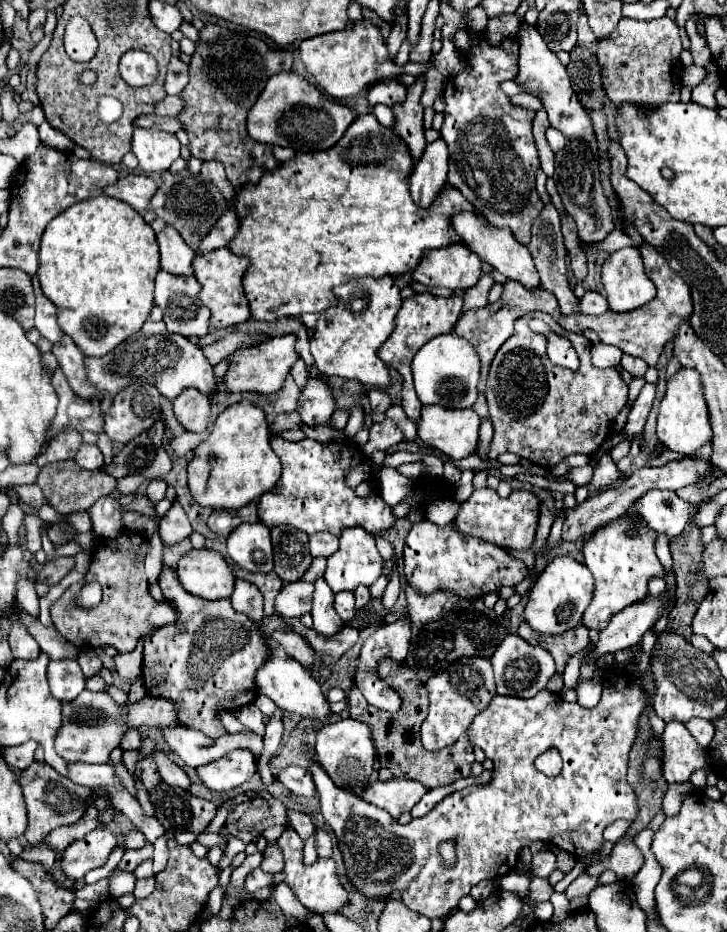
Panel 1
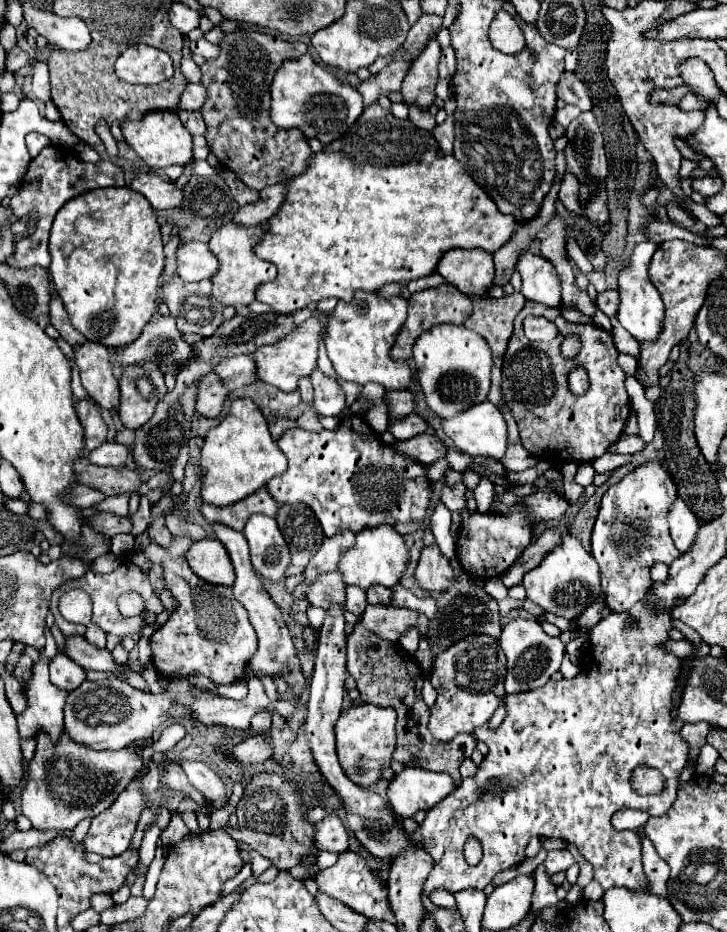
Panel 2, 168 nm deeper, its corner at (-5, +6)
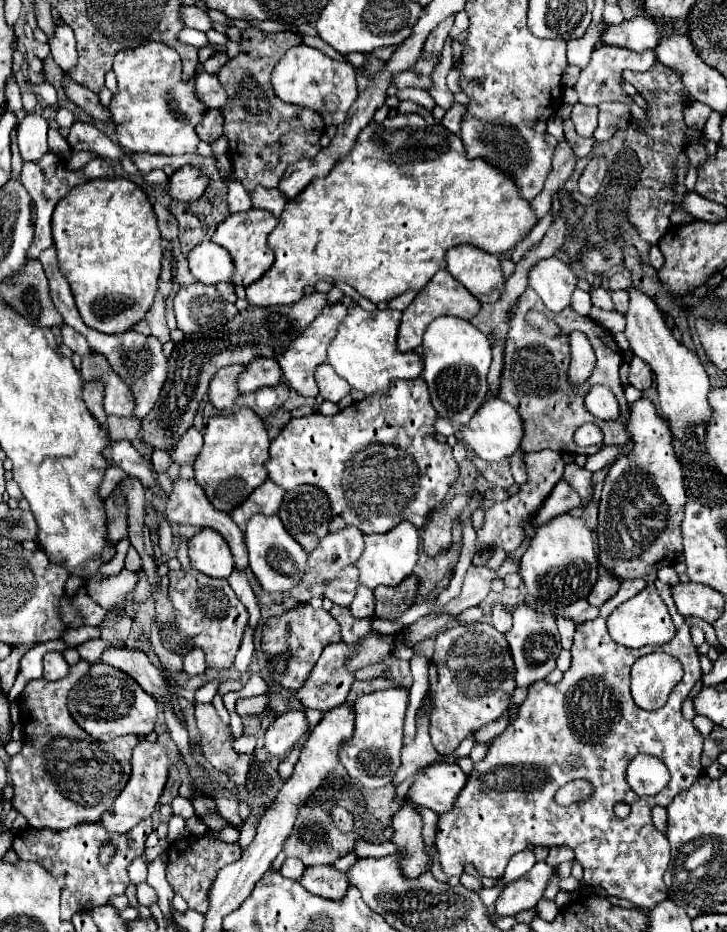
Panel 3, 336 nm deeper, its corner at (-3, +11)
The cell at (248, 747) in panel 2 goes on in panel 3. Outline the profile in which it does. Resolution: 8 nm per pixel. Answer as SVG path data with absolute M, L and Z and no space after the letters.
M290 711L282 717L276 717L264 735L264 749L270 755L286 755L300 739L304 739L306 727L308 723L302 711Z

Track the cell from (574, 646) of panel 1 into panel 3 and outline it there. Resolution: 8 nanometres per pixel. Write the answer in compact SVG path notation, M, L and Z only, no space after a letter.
M602 573L598 583L594 585L590 597L588 597L588 603L592 607L600 607L610 597L614 597L614 593L618 593L618 587L620 587L620 581L616 577L610 577L610 573Z

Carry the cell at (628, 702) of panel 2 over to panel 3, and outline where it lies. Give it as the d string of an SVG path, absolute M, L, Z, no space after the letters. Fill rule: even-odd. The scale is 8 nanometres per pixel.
M622 581L620 591L606 601L600 607L600 615L594 621L586 621L584 625L576 627L574 635L574 645L572 645L572 665L564 673L560 683L548 683L548 681L538 681L530 685L528 695L524 703L518 709L518 715L514 721L500 733L492 745L488 747L488 753L482 761L474 763L472 773L468 775L468 781L464 789L458 793L454 807L442 815L438 815L438 827L436 827L436 847L440 853L440 865L442 871L452 877L462 877L464 875L464 865L474 863L476 871L482 877L502 877L504 869L510 861L510 857L518 851L524 851L530 847L530 843L538 845L566 845L576 853L576 861L584 867L584 883L586 885L600 885L606 889L608 895L626 899L634 903L640 909L650 909L650 905L656 905L658 901L666 899L666 885L662 881L662 875L670 863L670 845L660 833L650 819L650 809L654 805L666 807L682 789L690 787L696 777L702 773L700 765L700 753L702 753L702 735L694 729L692 721L686 721L682 717L682 703L692 691L694 683L702 677L700 663L698 663L698 651L690 641L690 627L684 623L684 617L678 613L670 585L662 581L654 581L654 587L658 589L658 595L668 607L668 613L676 625L676 635L672 641L660 647L642 647L642 649L626 649L620 647L608 633L606 629L606 619L608 615L624 601L632 599L636 593L646 589L646 581ZM664 651L672 657L676 657L682 667L684 667L684 677L678 681L678 685L672 689L666 705L656 711L646 711L640 709L632 695L630 695L630 669L632 665L648 655ZM638 753L648 753L654 757L660 757L664 765L670 771L670 781L668 785L658 795L650 797L638 797L626 783L624 773L628 763L632 761L634 755ZM574 779L586 779L592 785L592 795L578 805L558 805L554 801L556 791L574 781ZM616 803L628 803L632 807L632 813L626 819L618 819L614 815L614 805Z

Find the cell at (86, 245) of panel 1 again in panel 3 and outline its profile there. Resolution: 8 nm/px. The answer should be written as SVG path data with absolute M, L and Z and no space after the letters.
M116 177L116 179L94 179L74 187L54 209L52 237L58 255L58 267L66 281L70 283L80 317L88 327L100 333L118 335L130 331L136 323L144 319L158 291L164 245L156 225L154 209L146 193L136 183L132 183L130 179Z

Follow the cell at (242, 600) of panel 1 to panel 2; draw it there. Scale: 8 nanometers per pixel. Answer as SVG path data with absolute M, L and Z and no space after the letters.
M212 524L212 530L216 534L216 538L226 546L228 554L230 554L230 560L234 564L234 570L236 570L236 582L232 586L234 590L234 596L236 600L242 602L242 606L248 610L250 614L250 622L258 634L258 650L256 654L250 658L250 666L254 668L254 672L262 672L266 676L282 676L286 684L292 686L294 694L300 696L304 686L308 684L306 676L302 674L302 670L298 668L298 656L296 656L296 648L292 644L292 636L286 628L286 622L282 618L282 612L280 608L274 604L274 600L268 596L268 592L262 588L260 584L260 578L258 574L252 570L252 564L250 564L250 554L248 554L248 542L244 538L242 532L236 532L232 530L230 526L224 526L224 524Z

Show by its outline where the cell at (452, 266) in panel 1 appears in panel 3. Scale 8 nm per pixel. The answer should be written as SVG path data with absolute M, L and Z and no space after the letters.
M458 245L446 253L446 269L480 303L498 301L504 289L504 275L496 255L472 245Z

